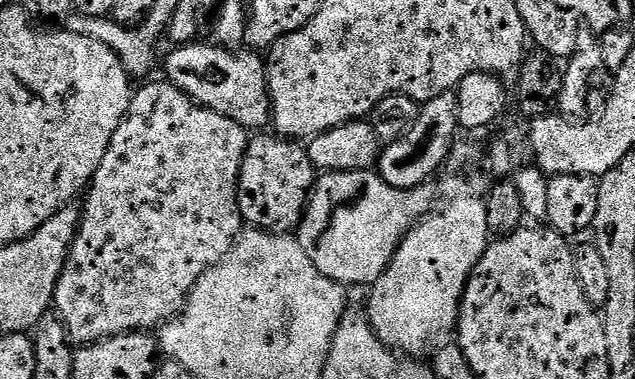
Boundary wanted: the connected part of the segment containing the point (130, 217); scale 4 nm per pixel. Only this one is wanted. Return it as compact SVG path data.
M160 82L149 83L146 87L141 87L138 91L136 88L132 92L125 120L121 122L119 129L115 129L111 137L111 145L107 145L107 153L103 153L103 161L93 174L93 181L87 188L77 236L71 245L69 256L63 265L63 273L53 294L53 307L56 314L60 315L61 324L64 325L70 340L77 345L97 343L100 339L110 339L113 335L126 335L129 331L149 333L160 328L161 324L169 322L181 313L189 297L189 291L197 284L199 277L203 277L203 273L207 273L229 256L229 251L243 231L241 210L237 204L237 182L241 172L241 162L251 138L250 132L235 121L231 121L231 117L223 117L211 109L201 107L173 83Z

